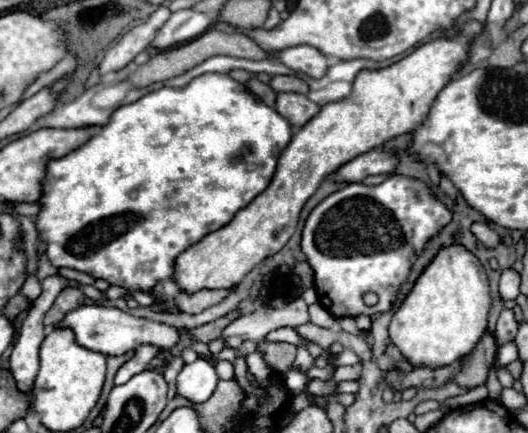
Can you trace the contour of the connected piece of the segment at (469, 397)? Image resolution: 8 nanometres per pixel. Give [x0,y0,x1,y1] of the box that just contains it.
[442,384,488,408]

